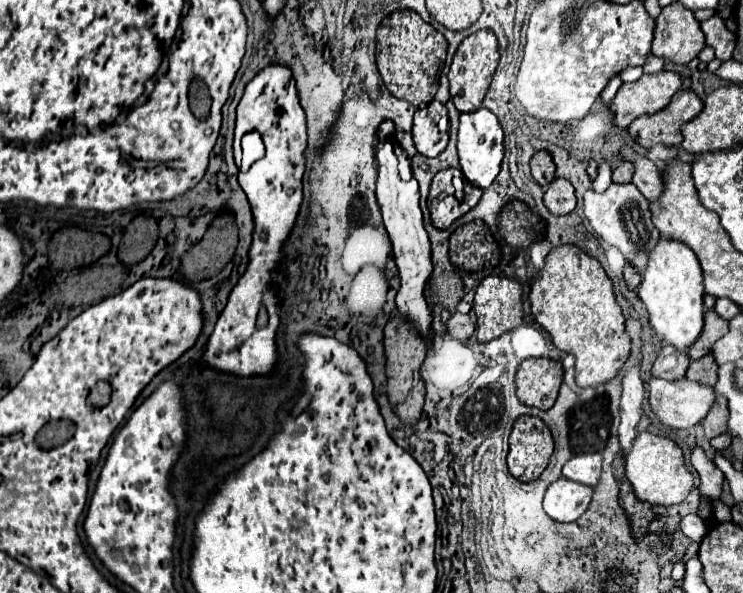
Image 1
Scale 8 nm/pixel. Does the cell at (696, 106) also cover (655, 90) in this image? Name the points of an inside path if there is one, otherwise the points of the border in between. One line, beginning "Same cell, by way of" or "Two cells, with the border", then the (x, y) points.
Two cells, with the border (629, 128), (632, 121), (635, 121), (638, 117), (657, 113), (664, 109), (664, 107), (667, 107), (672, 97), (681, 89)

